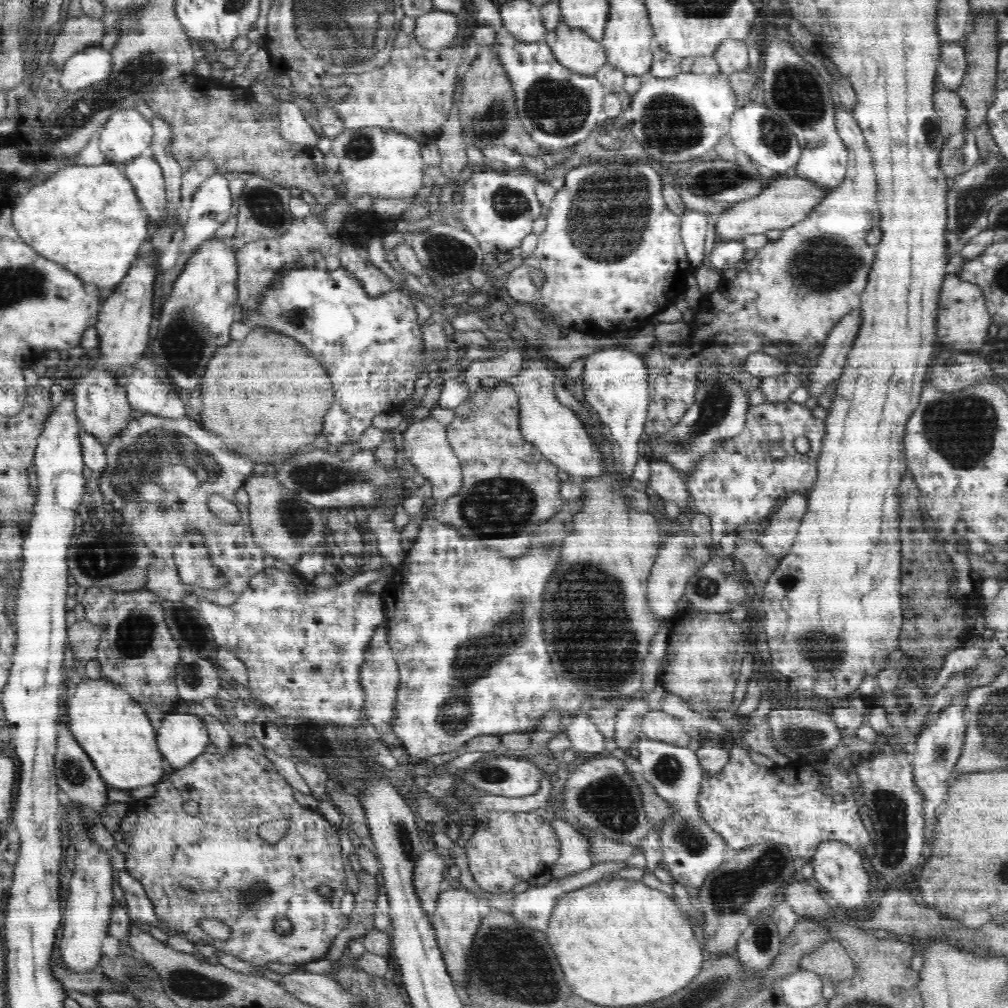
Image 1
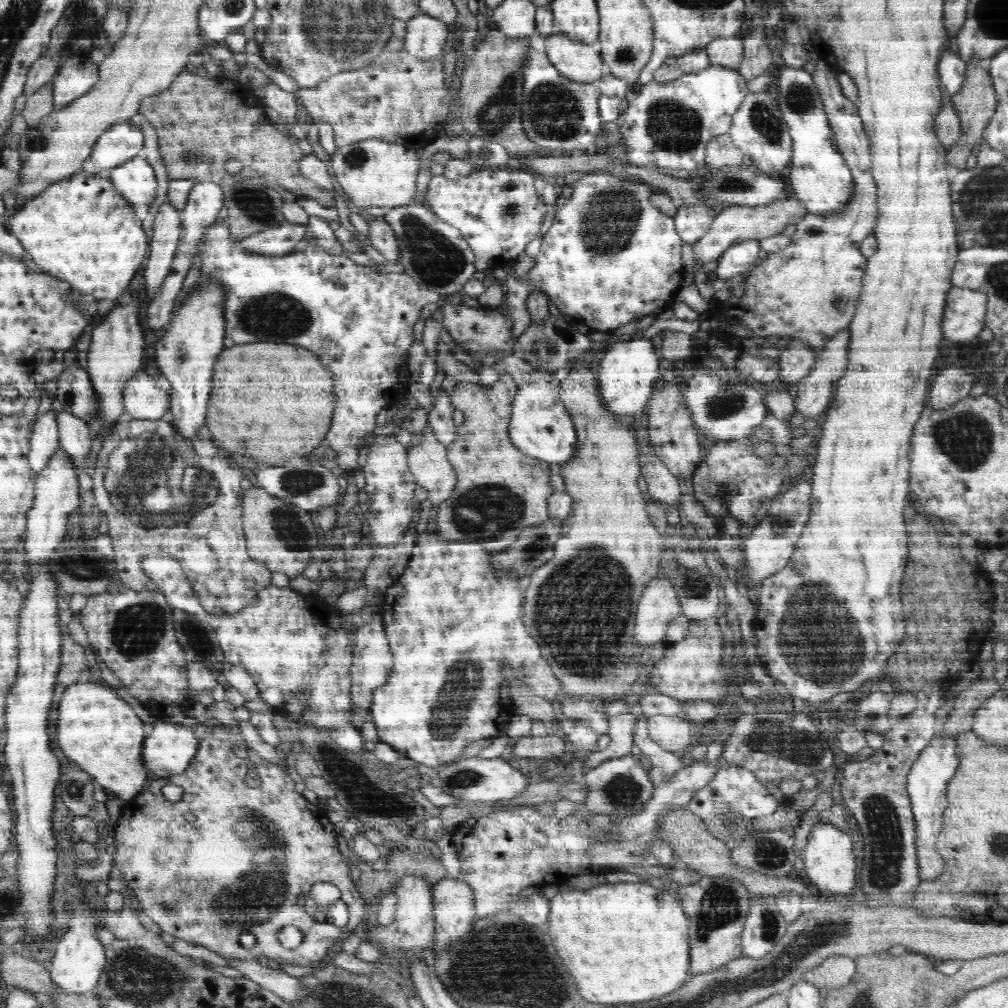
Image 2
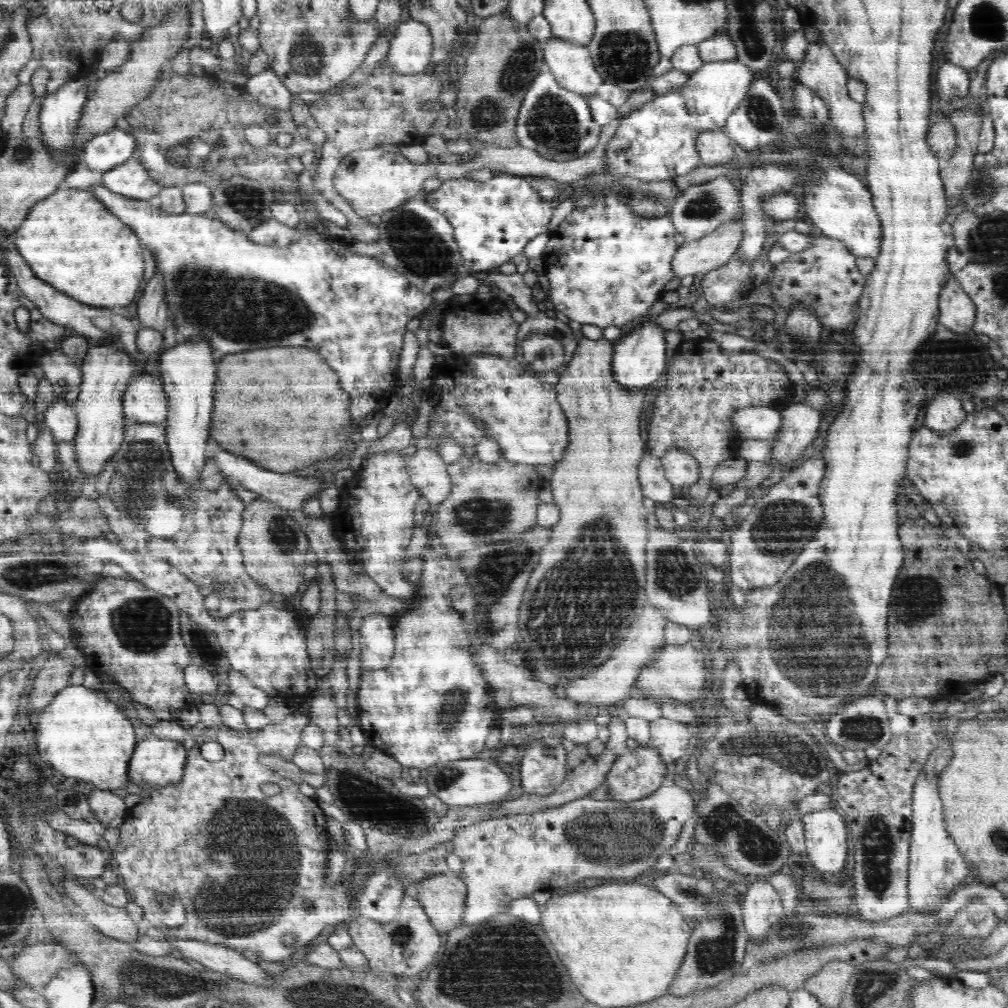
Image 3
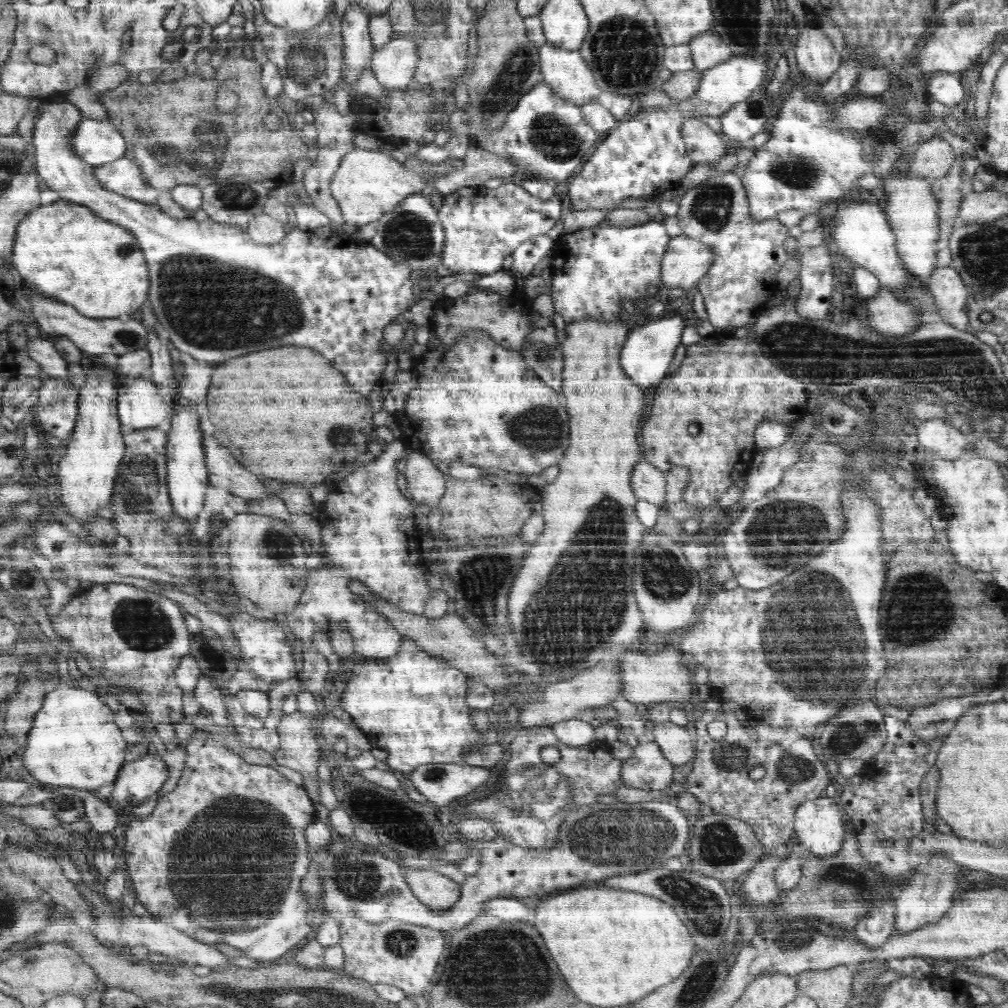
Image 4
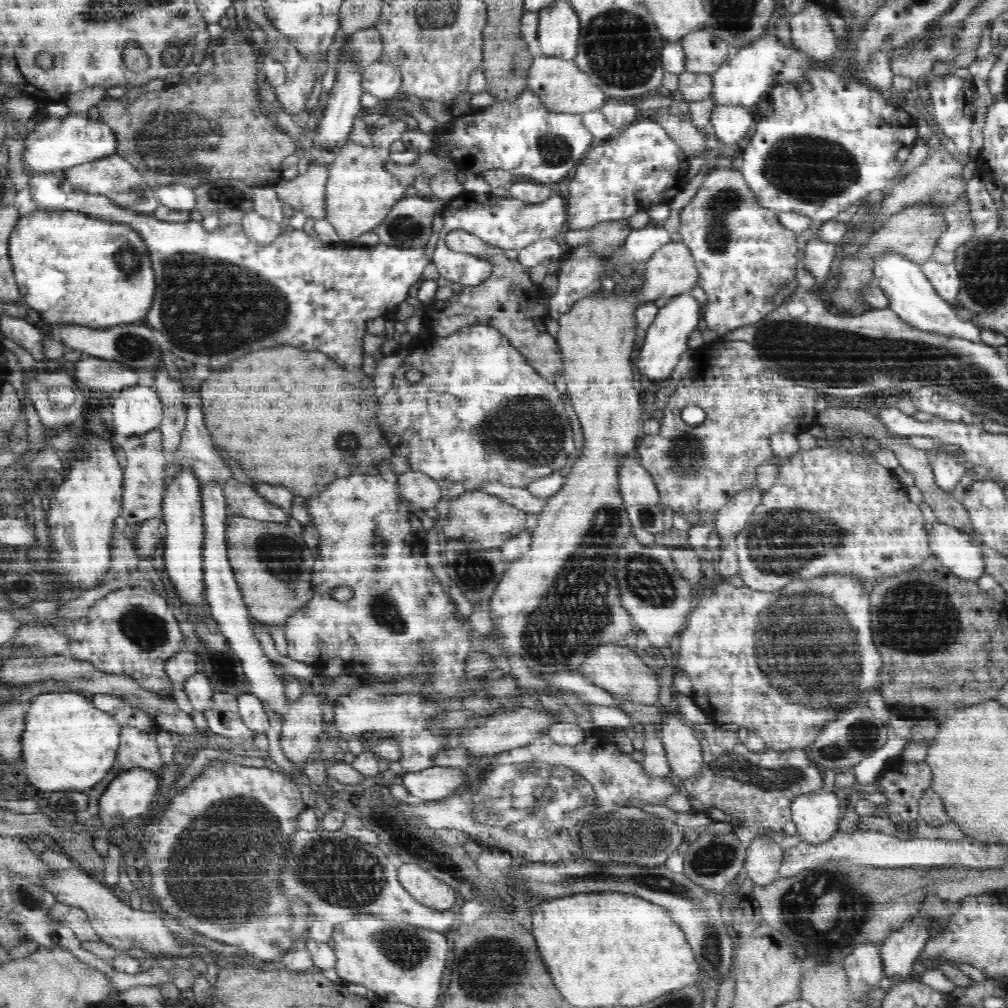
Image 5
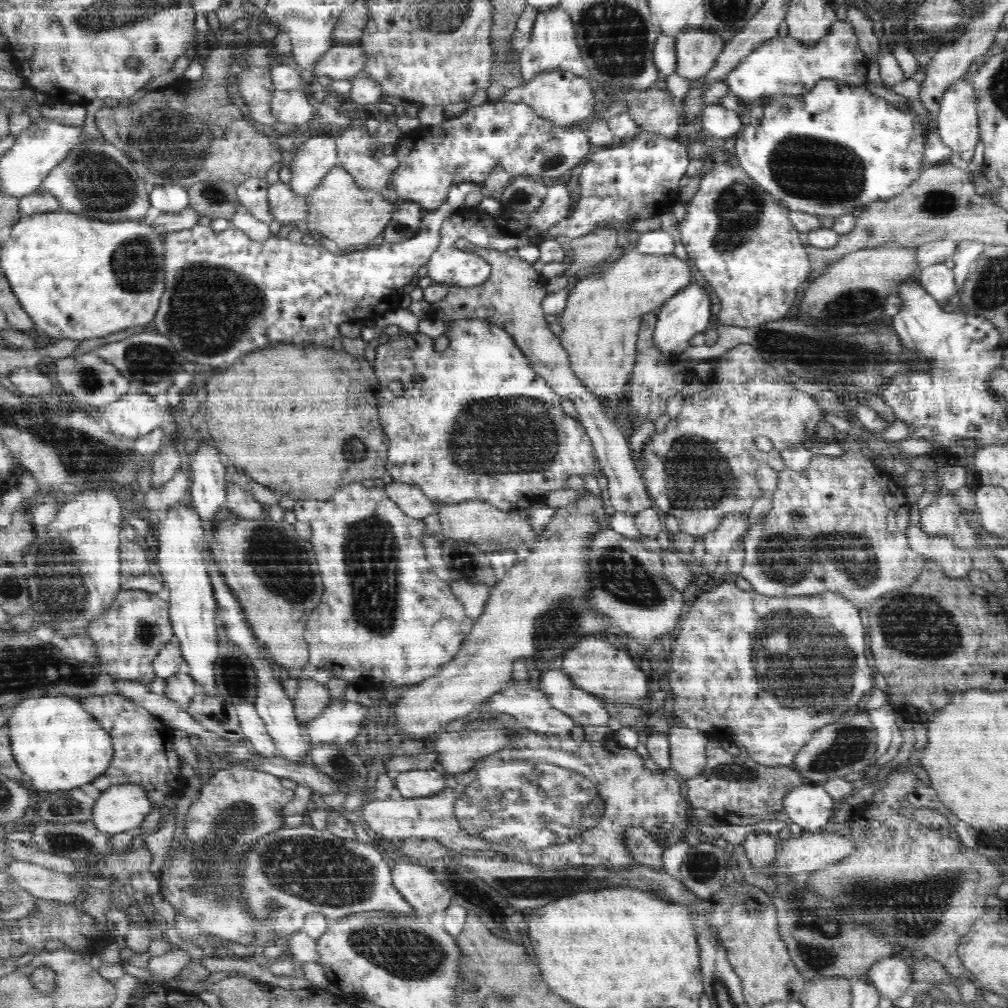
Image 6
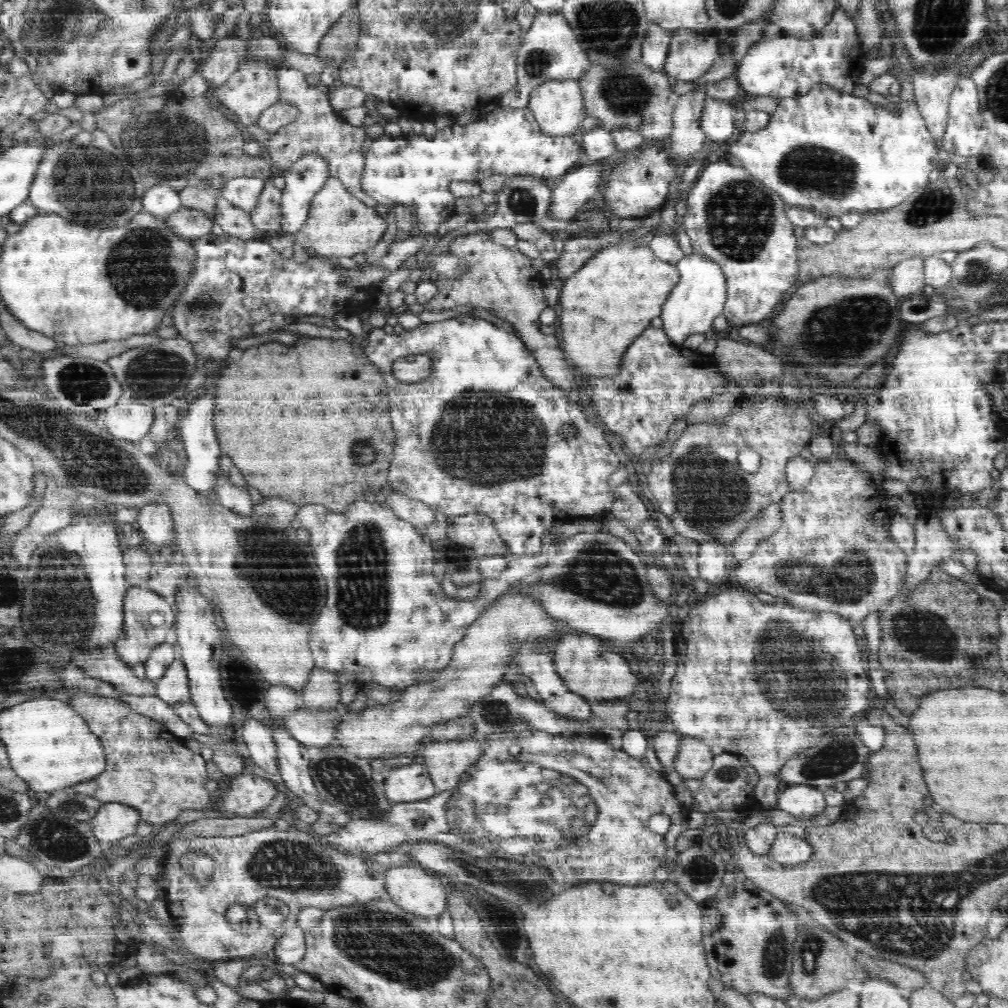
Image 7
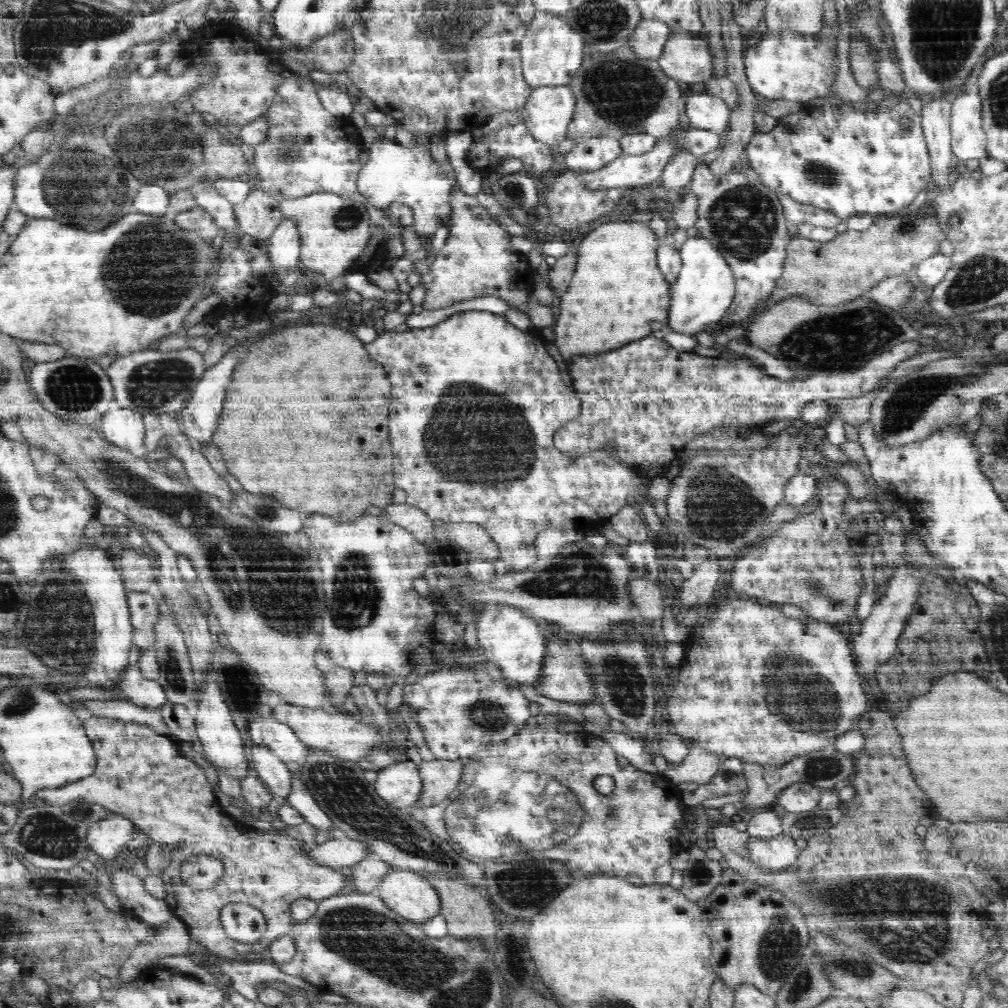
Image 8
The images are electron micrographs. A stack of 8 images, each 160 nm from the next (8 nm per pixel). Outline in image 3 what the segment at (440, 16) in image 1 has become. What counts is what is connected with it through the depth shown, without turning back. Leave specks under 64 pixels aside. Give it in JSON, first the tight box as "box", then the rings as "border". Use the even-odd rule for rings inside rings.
{"box":[387,18,433,74],"border":[[[404,18],[395,26],[387,53],[388,66],[396,74],[416,74],[428,70],[433,49],[429,28],[423,23]]]}

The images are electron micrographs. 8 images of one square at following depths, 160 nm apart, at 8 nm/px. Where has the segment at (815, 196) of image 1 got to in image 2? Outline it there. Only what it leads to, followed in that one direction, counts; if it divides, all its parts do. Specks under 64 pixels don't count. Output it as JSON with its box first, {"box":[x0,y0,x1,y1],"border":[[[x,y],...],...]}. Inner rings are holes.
{"box":[692,195,807,262],"border":[[[785,195],[780,202],[768,204],[768,206],[725,206],[717,214],[713,226],[692,245],[694,258],[697,262],[716,262],[722,258],[722,254],[733,244],[740,241],[771,238],[782,235],[788,225],[796,225],[807,215],[804,205],[794,195]]]}

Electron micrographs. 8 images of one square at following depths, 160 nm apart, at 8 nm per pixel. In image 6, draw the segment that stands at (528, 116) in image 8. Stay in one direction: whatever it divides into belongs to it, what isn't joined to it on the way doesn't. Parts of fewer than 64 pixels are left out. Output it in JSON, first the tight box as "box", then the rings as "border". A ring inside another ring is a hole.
{"box":[498,70,600,129],"border":[[[550,70],[536,74],[526,85],[508,90],[498,102],[524,102],[531,106],[536,115],[552,121],[558,127],[568,129],[578,125],[590,114],[597,113],[596,102],[598,102],[598,97],[600,96],[596,86],[590,79],[578,76],[569,70]]]}

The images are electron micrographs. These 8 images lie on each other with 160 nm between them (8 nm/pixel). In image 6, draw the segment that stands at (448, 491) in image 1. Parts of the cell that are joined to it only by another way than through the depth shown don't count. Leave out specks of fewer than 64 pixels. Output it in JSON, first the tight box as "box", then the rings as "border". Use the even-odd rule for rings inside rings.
{"box":[384,482,434,520],"border":[[[392,482],[384,486],[386,496],[392,499],[401,511],[410,518],[423,520],[434,512],[432,502],[423,492],[422,489],[412,484],[403,482]]]}

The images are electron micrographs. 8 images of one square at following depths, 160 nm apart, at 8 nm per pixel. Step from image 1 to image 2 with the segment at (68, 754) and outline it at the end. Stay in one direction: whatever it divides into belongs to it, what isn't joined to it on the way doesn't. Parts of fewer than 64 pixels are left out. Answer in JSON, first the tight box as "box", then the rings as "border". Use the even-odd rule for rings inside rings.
{"box":[60,764,94,817],"border":[[[74,764],[61,766],[61,784],[60,796],[64,804],[72,810],[76,817],[88,815],[92,806],[94,806],[94,778],[82,770],[78,770]]]}

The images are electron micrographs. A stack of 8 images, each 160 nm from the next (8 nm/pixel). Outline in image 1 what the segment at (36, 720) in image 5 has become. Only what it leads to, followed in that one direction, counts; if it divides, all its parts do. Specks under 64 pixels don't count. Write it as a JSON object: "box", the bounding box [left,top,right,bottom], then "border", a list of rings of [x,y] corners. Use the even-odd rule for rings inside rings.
{"box":[69,680,164,788],"border":[[[104,680],[80,682],[69,696],[69,731],[82,744],[86,754],[110,787],[140,788],[156,784],[164,776],[164,754],[158,750],[157,730],[120,686]]]}

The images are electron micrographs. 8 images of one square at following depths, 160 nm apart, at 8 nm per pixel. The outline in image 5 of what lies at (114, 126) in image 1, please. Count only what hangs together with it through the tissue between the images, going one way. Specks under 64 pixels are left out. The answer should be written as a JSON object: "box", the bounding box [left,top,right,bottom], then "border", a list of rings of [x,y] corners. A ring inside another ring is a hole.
{"box":[22,114,117,174],"border":[[[70,114],[66,118],[47,117],[25,138],[25,153],[22,154],[23,168],[34,174],[52,174],[58,170],[94,162],[117,153],[117,140],[112,129],[105,123],[90,119],[84,114]]]}

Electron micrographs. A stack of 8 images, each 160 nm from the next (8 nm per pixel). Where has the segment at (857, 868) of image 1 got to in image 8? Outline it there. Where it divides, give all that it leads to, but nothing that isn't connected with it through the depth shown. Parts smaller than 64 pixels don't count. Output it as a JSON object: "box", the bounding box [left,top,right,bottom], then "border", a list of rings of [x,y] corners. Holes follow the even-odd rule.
{"box":[777,783,820,813],"border":[[[794,783],[783,788],[777,799],[785,811],[799,813],[816,808],[820,798],[820,788],[806,783]]]}

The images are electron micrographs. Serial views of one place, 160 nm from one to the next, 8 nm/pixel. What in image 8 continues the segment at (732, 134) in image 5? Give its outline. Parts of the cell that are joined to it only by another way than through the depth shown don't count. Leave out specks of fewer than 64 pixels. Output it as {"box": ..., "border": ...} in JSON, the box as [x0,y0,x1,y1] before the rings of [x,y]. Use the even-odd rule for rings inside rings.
{"box":[686,92,731,135],"border":[[[705,92],[686,96],[686,116],[690,127],[724,135],[729,128],[731,111],[724,100]]]}

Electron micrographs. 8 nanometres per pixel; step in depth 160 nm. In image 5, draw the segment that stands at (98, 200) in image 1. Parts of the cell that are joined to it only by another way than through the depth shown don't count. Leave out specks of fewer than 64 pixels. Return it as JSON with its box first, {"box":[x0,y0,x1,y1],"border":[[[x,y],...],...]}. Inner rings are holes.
{"box":[9,210,156,328],"border":[[[36,210],[16,223],[9,239],[9,255],[19,293],[46,324],[108,328],[123,323],[142,322],[150,312],[156,279],[148,245],[128,224],[98,220],[75,210]]]}

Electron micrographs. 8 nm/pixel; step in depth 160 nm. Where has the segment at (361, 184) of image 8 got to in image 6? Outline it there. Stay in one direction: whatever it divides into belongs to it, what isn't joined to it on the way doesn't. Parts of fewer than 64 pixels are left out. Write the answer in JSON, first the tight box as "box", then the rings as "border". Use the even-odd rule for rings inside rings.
{"box":[387,102,594,212],"border":[[[486,102],[469,107],[458,118],[444,119],[438,126],[421,127],[404,135],[394,145],[393,154],[400,161],[400,166],[389,176],[387,186],[392,186],[392,190],[397,192],[399,202],[417,202],[424,212],[432,212],[446,202],[449,186],[459,182],[483,183],[496,167],[502,167],[512,177],[562,176],[591,156],[594,148],[586,134],[579,124],[568,129],[554,125],[552,121],[536,115],[524,102]]]}

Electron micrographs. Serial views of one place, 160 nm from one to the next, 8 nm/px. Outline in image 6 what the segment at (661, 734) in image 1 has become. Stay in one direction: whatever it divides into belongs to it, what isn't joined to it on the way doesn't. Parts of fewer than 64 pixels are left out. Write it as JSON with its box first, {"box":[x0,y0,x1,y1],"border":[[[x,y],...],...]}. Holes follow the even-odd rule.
{"box":[667,724,708,799],"border":[[[676,724],[667,730],[668,743],[670,743],[670,760],[671,769],[676,770],[680,776],[678,776],[676,781],[678,781],[680,794],[684,799],[687,798],[688,785],[686,784],[686,779],[691,779],[697,777],[699,774],[703,773],[703,770],[707,765],[706,756],[706,744],[708,743],[708,738],[705,733],[699,730],[690,730],[683,725]]]}

